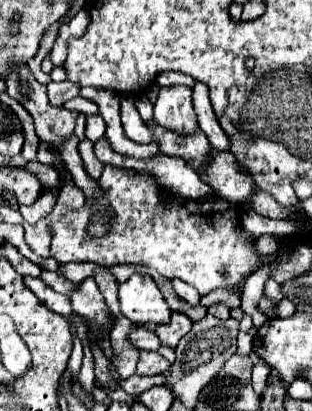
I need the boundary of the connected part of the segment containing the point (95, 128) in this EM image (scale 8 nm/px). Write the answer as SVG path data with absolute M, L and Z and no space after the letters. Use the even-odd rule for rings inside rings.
M97 114L97 116L87 116L85 136L87 136L91 142L97 142L97 140L101 140L101 136L105 136L105 120L103 120L99 114Z

